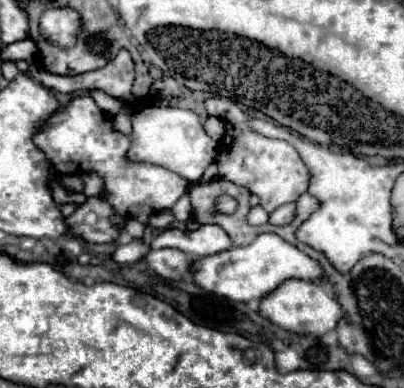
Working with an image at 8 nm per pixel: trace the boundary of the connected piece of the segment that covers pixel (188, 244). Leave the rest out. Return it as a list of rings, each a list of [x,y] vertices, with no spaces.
[[[204,225],[196,231],[180,231],[180,229],[166,229],[152,241],[154,249],[174,247],[192,257],[208,257],[232,247],[230,237],[218,225]]]

